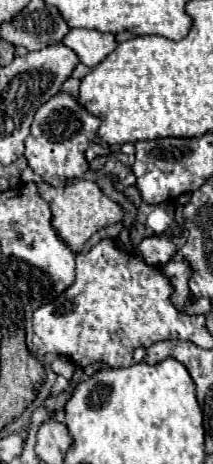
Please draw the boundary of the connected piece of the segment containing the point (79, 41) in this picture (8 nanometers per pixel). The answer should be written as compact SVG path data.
M71 29L61 43L73 49L79 61L87 67L95 67L117 47L115 37L111 33L99 33L95 29Z

